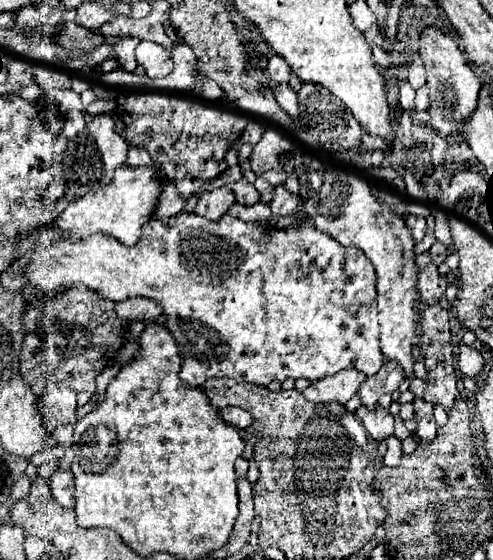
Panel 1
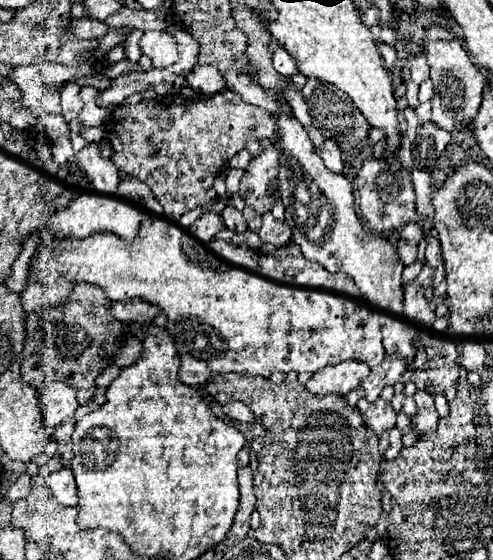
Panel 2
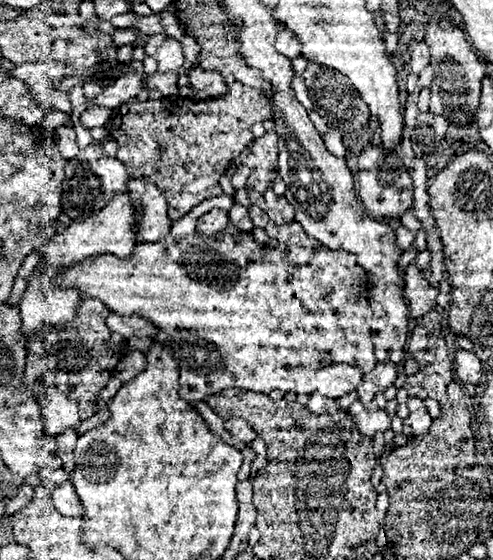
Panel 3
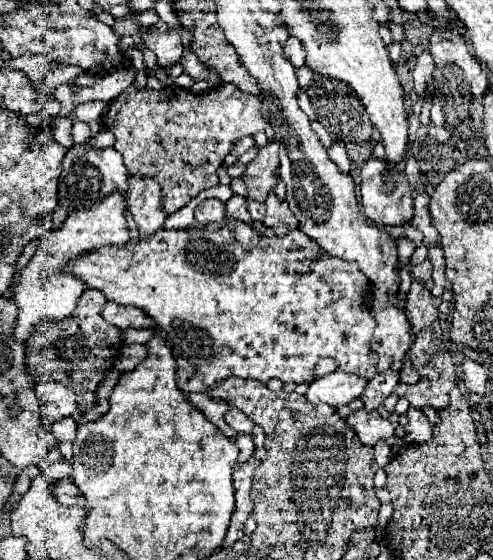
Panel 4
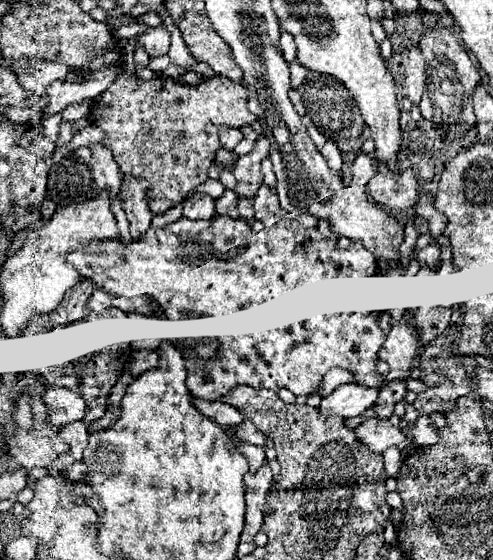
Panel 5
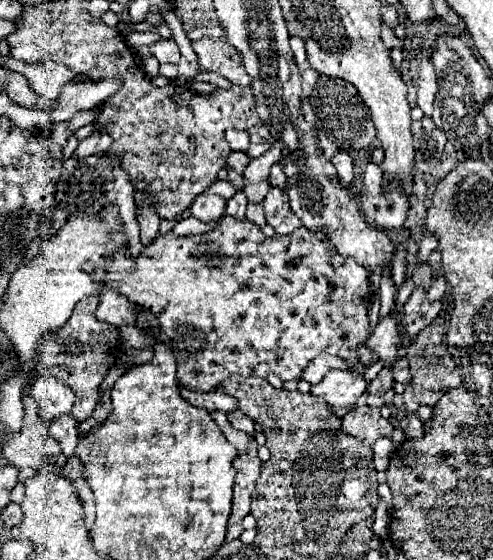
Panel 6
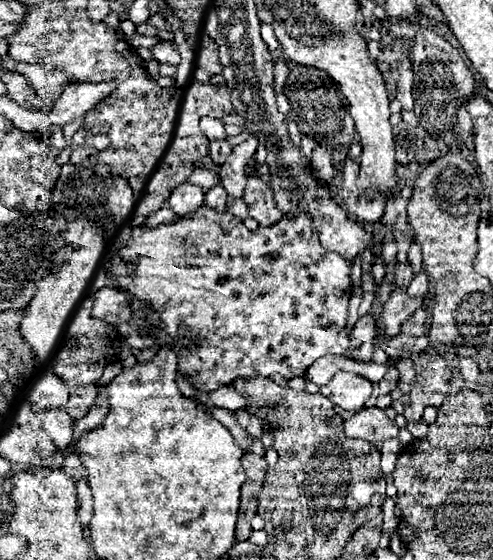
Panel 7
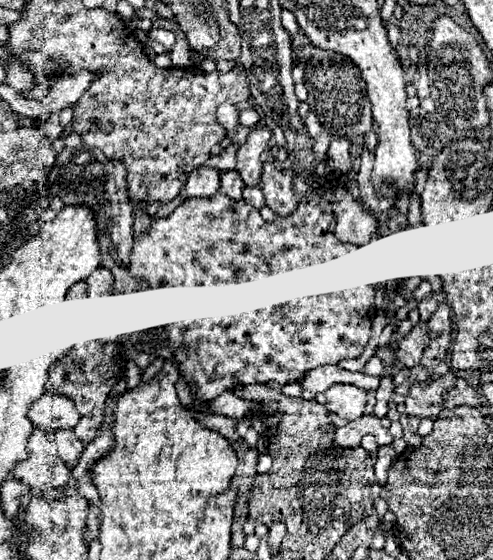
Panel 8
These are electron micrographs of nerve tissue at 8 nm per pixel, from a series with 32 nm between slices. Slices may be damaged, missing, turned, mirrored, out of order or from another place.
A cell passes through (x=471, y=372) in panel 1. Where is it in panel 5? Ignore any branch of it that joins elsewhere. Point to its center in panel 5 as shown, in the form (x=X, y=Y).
(x=488, y=382)

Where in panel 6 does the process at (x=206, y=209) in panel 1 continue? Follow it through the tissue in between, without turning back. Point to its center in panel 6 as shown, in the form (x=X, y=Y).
(x=209, y=207)

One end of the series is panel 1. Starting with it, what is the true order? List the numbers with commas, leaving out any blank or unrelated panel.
1, 2, 3, 4, 5, 6, 7, 8

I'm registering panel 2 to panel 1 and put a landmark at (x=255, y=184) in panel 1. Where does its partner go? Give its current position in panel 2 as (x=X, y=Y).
(x=244, y=212)

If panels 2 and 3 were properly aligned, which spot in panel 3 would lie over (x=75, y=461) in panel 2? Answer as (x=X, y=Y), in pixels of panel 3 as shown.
(x=75, y=475)

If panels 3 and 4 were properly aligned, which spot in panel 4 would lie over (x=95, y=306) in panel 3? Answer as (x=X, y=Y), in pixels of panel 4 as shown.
(x=93, y=297)

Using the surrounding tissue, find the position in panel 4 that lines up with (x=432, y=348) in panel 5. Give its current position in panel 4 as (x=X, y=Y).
(x=421, y=339)

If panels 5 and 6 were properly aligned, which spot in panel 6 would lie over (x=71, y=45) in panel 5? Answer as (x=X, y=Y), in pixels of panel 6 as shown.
(x=81, y=47)

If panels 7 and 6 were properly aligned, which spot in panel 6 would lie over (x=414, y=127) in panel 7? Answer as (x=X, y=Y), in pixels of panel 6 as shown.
(x=435, y=135)

